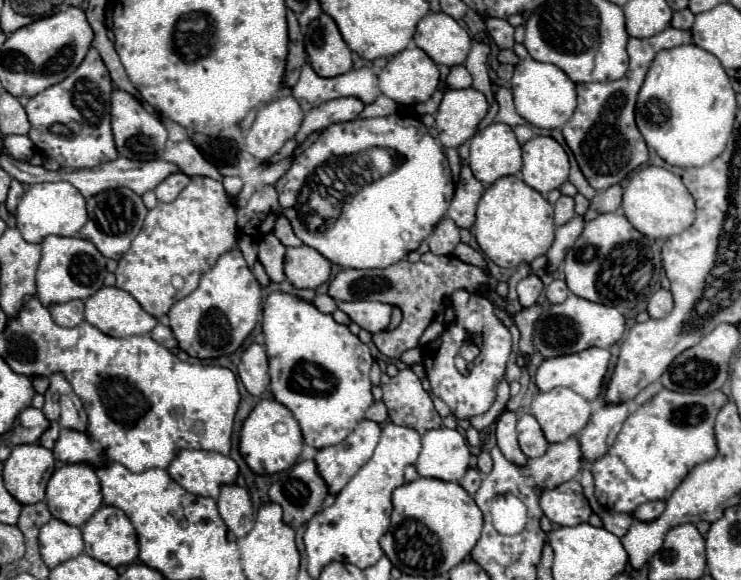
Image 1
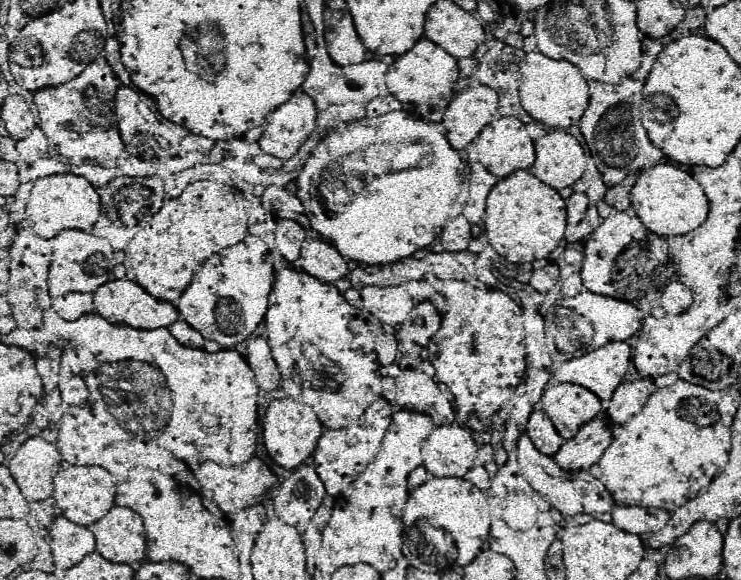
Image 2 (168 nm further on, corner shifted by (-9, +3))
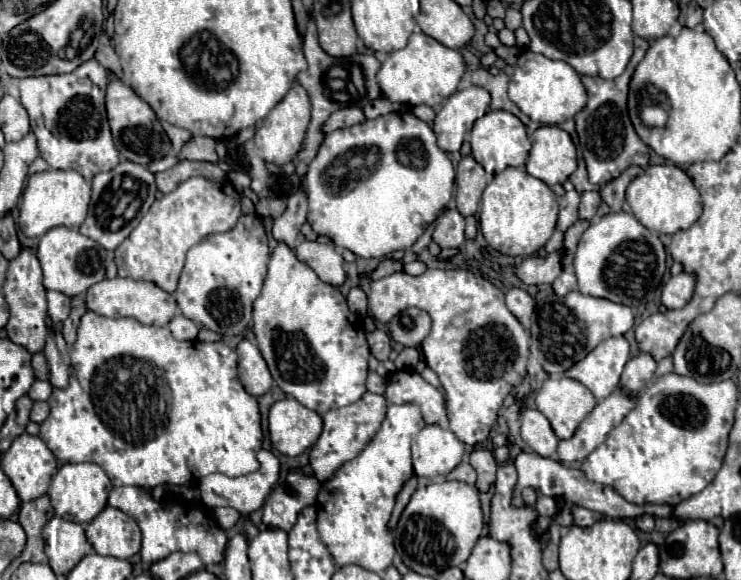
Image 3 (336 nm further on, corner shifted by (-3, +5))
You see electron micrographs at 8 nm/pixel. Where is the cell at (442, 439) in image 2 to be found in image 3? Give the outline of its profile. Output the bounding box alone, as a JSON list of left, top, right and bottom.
[413,425,463,477]

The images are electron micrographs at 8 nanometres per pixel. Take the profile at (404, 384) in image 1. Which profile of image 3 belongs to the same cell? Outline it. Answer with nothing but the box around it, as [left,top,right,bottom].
[385,371,449,429]

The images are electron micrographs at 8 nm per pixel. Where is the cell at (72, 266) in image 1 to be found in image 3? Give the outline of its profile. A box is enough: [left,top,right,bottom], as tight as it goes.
[37,227,105,297]

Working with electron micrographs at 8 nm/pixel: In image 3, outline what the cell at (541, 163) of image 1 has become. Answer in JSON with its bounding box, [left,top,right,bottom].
[525,125,577,187]

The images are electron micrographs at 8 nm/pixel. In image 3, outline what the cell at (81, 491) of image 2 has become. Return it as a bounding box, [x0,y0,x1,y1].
[47,463,113,523]

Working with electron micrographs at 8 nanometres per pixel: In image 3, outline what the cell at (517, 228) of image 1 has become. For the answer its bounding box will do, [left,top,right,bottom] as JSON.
[479,167,557,257]

